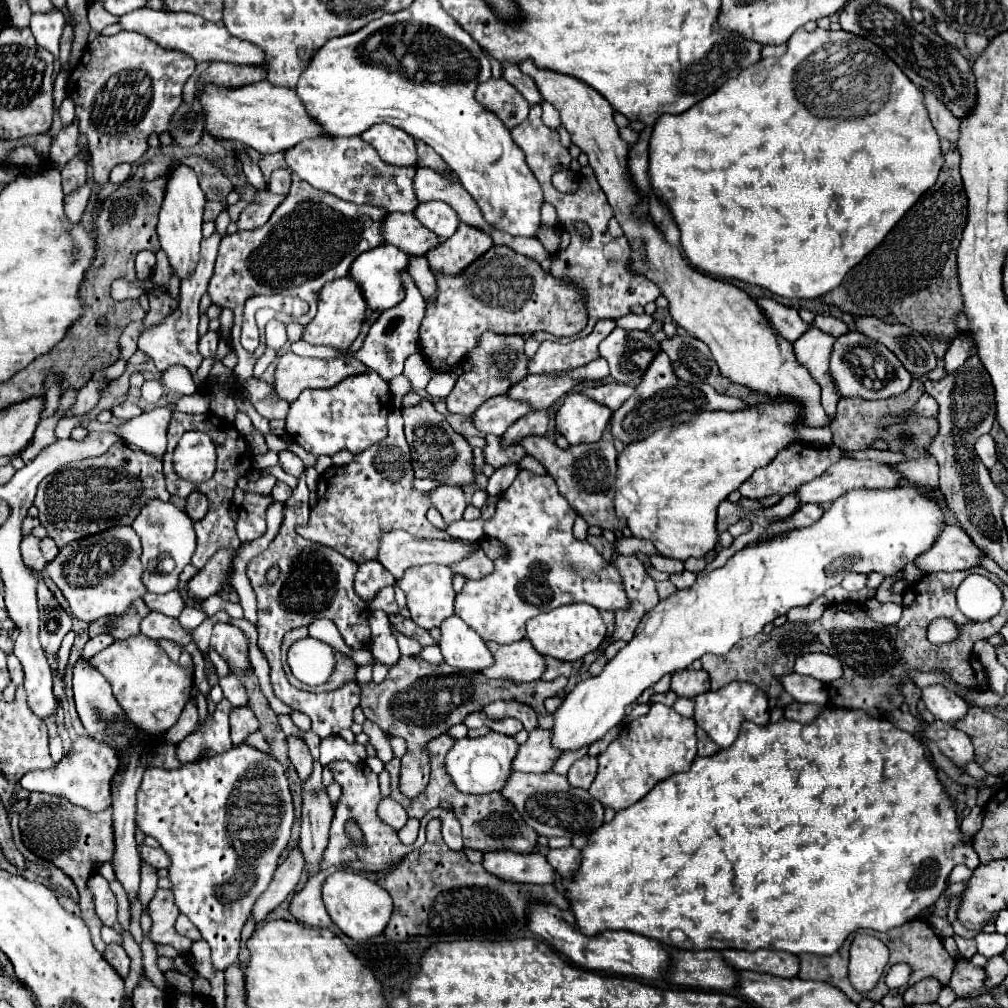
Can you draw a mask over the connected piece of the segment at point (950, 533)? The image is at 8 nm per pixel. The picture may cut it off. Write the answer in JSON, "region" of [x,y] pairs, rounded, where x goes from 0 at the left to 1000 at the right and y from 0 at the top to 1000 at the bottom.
{"region":[[[938,522],[935,534],[919,548],[911,558],[911,563],[923,567],[946,567],[946,565],[962,565],[972,562],[972,554],[978,552],[964,534],[952,522]]]}

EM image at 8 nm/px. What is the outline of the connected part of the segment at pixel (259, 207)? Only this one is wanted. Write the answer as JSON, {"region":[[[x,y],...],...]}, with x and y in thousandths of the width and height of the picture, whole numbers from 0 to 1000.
{"region":[[[266,187],[256,188],[252,200],[246,202],[246,204],[242,206],[242,210],[238,212],[236,226],[248,228],[248,226],[258,226],[258,224],[262,224],[262,222],[266,220],[266,216],[270,214],[270,210],[274,208],[274,204],[280,202],[280,200],[282,200],[282,194],[270,192]]]}

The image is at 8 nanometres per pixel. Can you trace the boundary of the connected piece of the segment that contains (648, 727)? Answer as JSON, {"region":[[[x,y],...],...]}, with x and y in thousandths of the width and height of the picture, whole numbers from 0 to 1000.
{"region":[[[647,698],[641,710],[627,714],[615,730],[593,750],[593,770],[585,780],[585,788],[609,804],[617,804],[637,794],[653,776],[667,768],[681,766],[690,752],[690,716],[675,710],[669,702]]]}

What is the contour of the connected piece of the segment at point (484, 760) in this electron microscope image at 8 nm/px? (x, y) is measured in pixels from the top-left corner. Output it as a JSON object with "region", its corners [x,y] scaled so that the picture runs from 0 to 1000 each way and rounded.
{"region":[[[484,726],[476,732],[452,734],[450,742],[442,750],[442,764],[448,770],[452,782],[462,788],[496,786],[508,768],[508,754],[514,748],[514,736],[508,730]]]}

